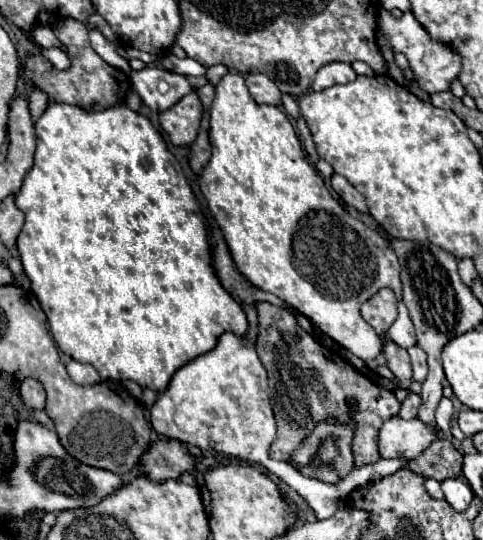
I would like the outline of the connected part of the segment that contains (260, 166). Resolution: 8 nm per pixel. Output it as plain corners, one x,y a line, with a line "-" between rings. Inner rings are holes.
229,72
215,86
215,90
217,94
211,106
209,134
213,154
201,172
199,186
209,202
211,216
215,218
223,234
223,240
239,274
243,274
253,286
279,296
297,312
305,314
315,324
315,328
319,328
323,334
327,334
365,362
375,360
387,340
395,342
401,348
415,346
415,328
401,300
399,262
391,244
381,234
367,228
359,218
351,216
341,206
341,202
331,196
315,166
307,162
295,128
279,106
257,104
249,94
243,76
237,72
-
383,286
391,288
399,298
399,318
381,336
363,322
359,314
359,302
371,298
373,288

